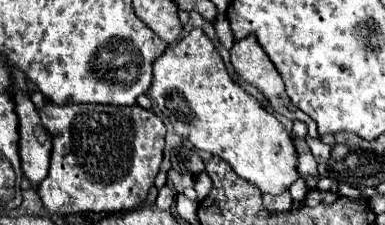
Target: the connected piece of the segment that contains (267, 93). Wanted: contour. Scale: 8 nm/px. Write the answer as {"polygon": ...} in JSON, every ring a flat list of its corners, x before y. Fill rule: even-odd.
{"polygon":[[254,33,246,35,246,37,240,39,240,41,234,41,234,45,232,45,232,49,230,49,230,55,232,55,232,65,234,65,234,71,236,71,238,77,242,77,242,79,248,81,250,85,254,85,254,87,270,101,270,105,272,105,278,113,282,113,282,115,288,117,288,119,300,119,300,121,304,121,304,123,308,125,308,131,312,133,312,137,318,137,318,133,316,133,316,123,314,123,306,113,302,113,296,105,292,105,290,97,288,97,286,91,284,91,284,83,282,83,282,79,280,79,280,73,278,73,276,67,272,65,270,57,266,57,266,53,260,49,260,45,258,45]]}

